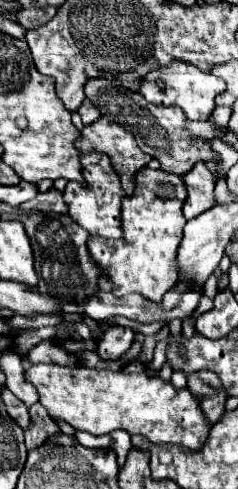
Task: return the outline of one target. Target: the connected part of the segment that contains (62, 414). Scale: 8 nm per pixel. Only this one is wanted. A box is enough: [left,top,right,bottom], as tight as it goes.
[25,362,211,450]

